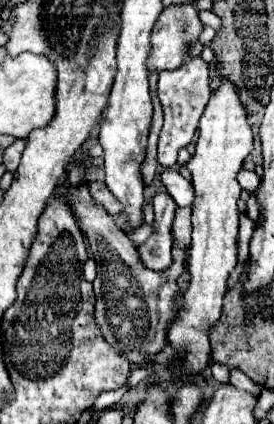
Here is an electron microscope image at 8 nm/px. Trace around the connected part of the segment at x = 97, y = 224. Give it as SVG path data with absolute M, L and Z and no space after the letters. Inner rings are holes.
M88 184L84 188L76 188L68 200L72 202L72 210L78 216L80 228L88 238L90 256L98 264L98 276L94 280L96 292L96 310L94 320L102 330L102 336L110 342L118 342L120 354L158 354L166 346L166 334L170 324L176 320L182 308L182 292L176 286L178 276L184 268L184 248L190 246L190 216L192 208L178 208L176 220L172 224L174 246L172 258L174 264L166 272L154 272L142 264L138 248L130 242L128 236L114 224L108 212L96 204L88 194Z

